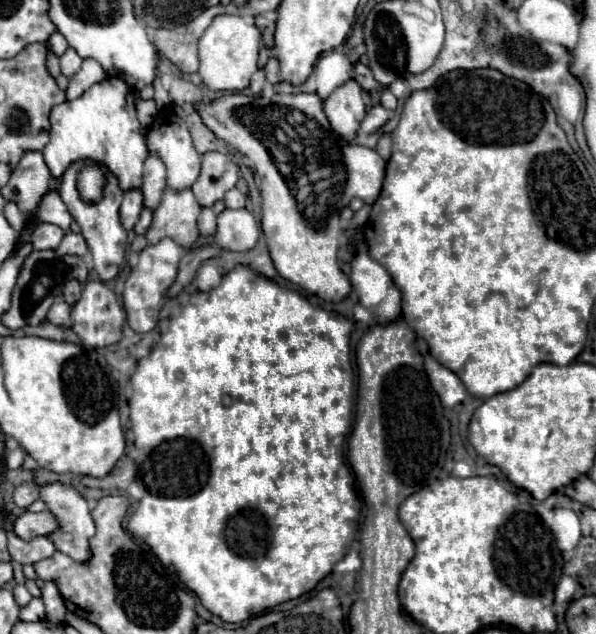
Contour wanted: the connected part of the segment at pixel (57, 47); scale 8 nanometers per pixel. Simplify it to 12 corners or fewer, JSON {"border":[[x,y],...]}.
{"border":[[58,31],[49,39],[49,49],[59,57],[68,48]]}

